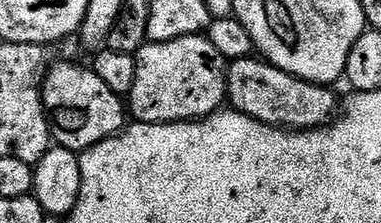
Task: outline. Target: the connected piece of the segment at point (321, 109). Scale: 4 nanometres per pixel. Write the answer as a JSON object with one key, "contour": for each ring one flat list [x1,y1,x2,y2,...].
{"contour":[[253,55,232,58,225,69,225,95,228,104,236,112,262,121,265,125,279,125,287,129,324,127,330,124,334,116,333,108,336,105,338,108,339,105,339,101,333,98,333,91,324,85,300,81,298,77,287,75,287,71,279,71,279,67]]}

